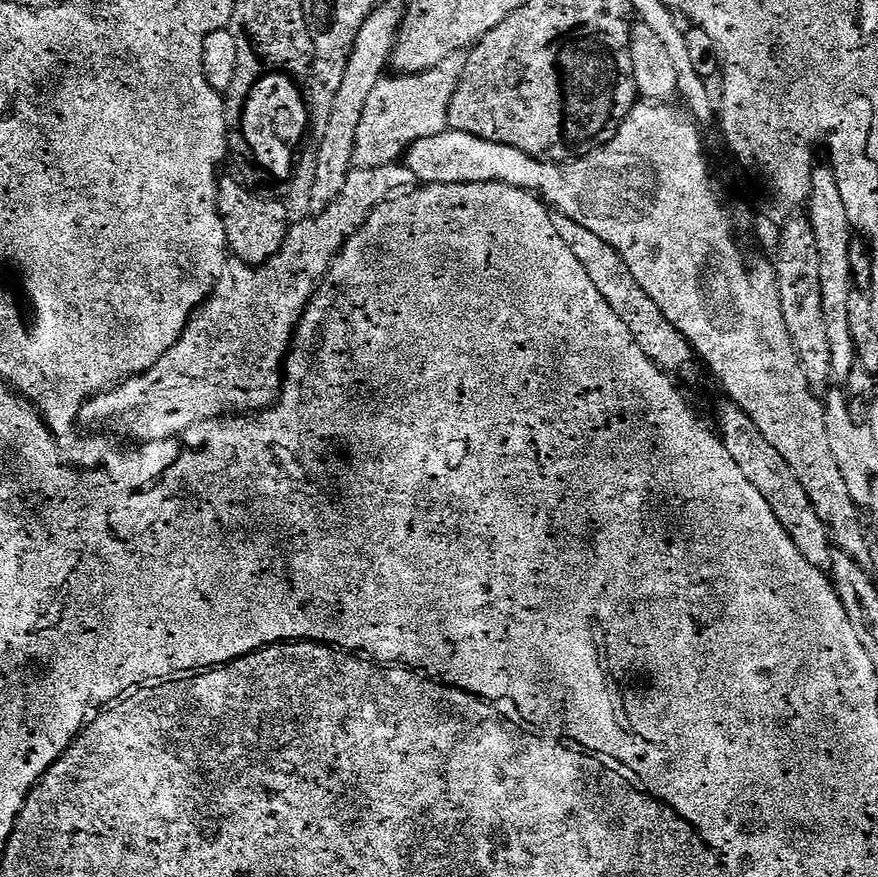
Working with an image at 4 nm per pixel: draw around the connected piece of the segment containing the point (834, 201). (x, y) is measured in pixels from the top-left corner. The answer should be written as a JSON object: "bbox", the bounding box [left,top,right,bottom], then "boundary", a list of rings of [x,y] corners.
{"bbox":[808,173,854,372],"boundary":[[[815,173],[812,185],[808,191],[809,220],[815,236],[815,249],[818,250],[818,270],[820,294],[822,296],[822,312],[824,329],[828,336],[831,369],[838,372],[848,372],[850,348],[853,336],[849,332],[852,316],[850,296],[852,294],[852,274],[850,272],[850,240],[854,237],[848,220],[844,203],[838,186],[831,175]]]}

